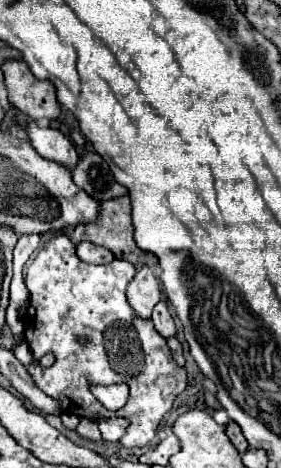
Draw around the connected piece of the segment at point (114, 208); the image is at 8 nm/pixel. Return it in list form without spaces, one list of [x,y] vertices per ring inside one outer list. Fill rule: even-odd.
[[[128,195],[110,199],[110,201],[102,201],[98,219],[96,219],[94,223],[88,223],[88,225],[78,225],[68,237],[70,237],[74,243],[92,241],[94,245],[100,245],[100,247],[110,249],[118,259],[132,259],[136,265],[154,265],[154,263],[156,263],[156,257],[140,251],[138,245],[136,245],[136,241],[134,241],[132,205],[130,205],[130,197],[128,197]]]

